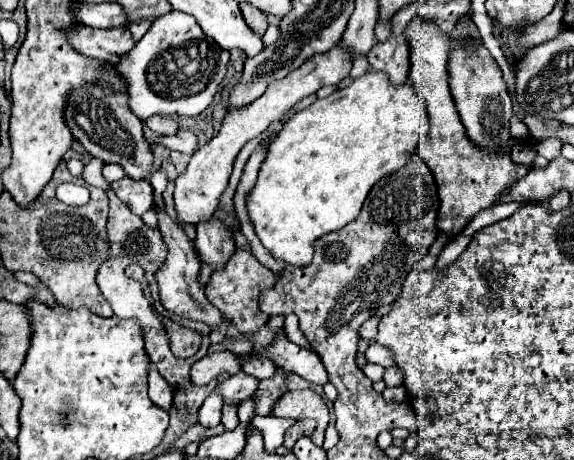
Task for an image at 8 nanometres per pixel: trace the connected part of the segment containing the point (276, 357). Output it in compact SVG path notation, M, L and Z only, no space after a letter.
M280 331L276 335L272 345L262 355L268 357L270 361L274 361L278 367L282 367L286 373L296 373L302 379L316 383L316 385L328 383L326 369L320 361L320 357L316 357L316 353L310 349L290 343L284 331Z

